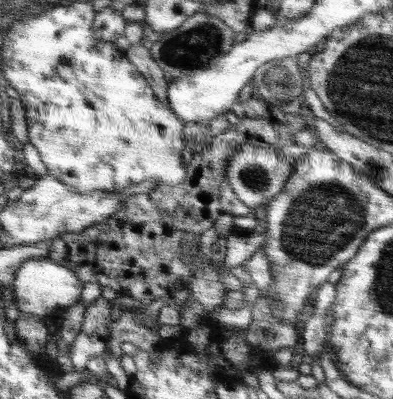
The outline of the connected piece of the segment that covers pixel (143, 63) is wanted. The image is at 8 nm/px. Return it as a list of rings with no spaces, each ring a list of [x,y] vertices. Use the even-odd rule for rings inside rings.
[[[141,41],[131,44],[124,51],[124,54],[136,66],[136,70],[148,81],[158,100],[162,104],[168,105],[167,88],[169,84],[162,69],[152,59],[151,51],[146,48],[146,45],[142,44]]]

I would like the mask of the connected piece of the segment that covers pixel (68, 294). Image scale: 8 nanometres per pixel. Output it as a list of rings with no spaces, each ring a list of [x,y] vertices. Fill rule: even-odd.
[[[30,258],[20,264],[20,268],[14,274],[12,282],[14,289],[14,301],[18,303],[20,317],[38,316],[42,320],[48,313],[63,315],[71,305],[80,302],[82,281],[70,270],[52,259]]]

